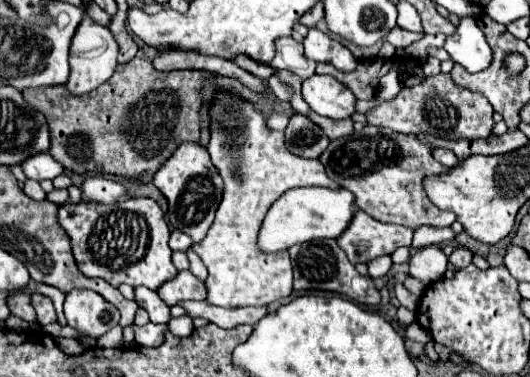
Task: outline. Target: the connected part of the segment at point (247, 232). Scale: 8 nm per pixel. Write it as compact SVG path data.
M220 94L220 98L210 108L210 118L212 118L212 126L210 126L212 138L208 144L208 152L210 152L212 164L224 178L224 196L216 210L216 218L208 234L204 236L202 242L192 244L190 250L194 250L202 258L204 266L208 268L208 278L204 282L208 292L206 296L208 304L224 306L224 308L266 306L292 292L292 266L290 266L288 252L260 254L260 250L256 248L256 236L270 204L276 202L286 190L296 186L324 186L332 190L338 190L340 186L326 176L324 166L318 160L300 158L292 154L284 142L284 132L270 132L266 128L266 118L260 112L256 112L250 102L244 102L238 96Z

